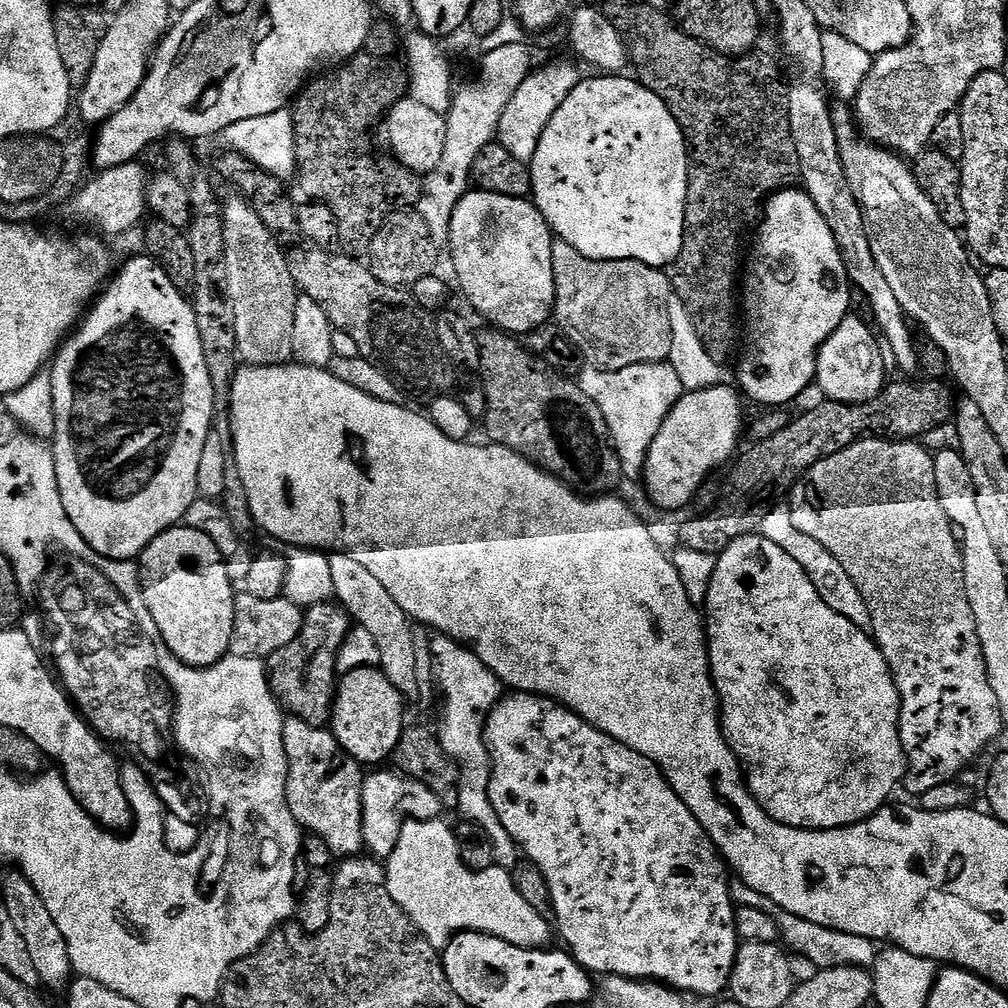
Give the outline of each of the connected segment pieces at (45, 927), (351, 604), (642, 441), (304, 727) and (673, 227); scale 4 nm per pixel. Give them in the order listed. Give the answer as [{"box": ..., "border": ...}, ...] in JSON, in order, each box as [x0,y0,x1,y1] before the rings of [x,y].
[{"box":[2,870,74,989],"border":[[[19,870],[12,873],[4,880],[2,898],[6,902],[6,910],[10,913],[13,922],[18,926],[22,939],[26,942],[28,953],[38,969],[38,978],[41,985],[49,984],[52,988],[63,989],[73,979],[74,965],[72,955],[68,949],[68,939],[58,930],[58,922],[50,910],[46,910],[46,902],[34,890],[34,886]]]},{"box":[328,551,418,700],"border":[[[333,551],[328,556],[330,574],[334,574],[335,599],[341,607],[347,609],[351,619],[361,628],[370,631],[377,640],[381,651],[380,669],[384,672],[394,688],[402,693],[405,699],[414,700],[418,697],[417,662],[415,662],[414,624],[402,610],[398,602],[387,591],[362,562],[345,552]]]},{"box":[578,362,685,481],"border":[[[668,362],[662,364],[639,364],[626,366],[622,370],[605,372],[603,368],[581,367],[578,373],[580,389],[602,410],[612,445],[620,459],[620,470],[625,481],[639,481],[644,475],[646,458],[662,422],[670,410],[684,395],[685,389],[678,374]]]},{"box":[282,715,365,858],"border":[[[289,715],[282,726],[282,741],[288,759],[286,798],[292,817],[305,833],[318,836],[330,846],[333,857],[351,858],[365,851],[362,832],[362,790],[365,773],[361,764],[336,741],[327,727],[310,726]]]},{"box":[530,74,687,266],"border":[[[592,74],[589,78],[581,79],[574,90],[554,110],[554,118],[542,130],[542,138],[538,142],[538,150],[530,162],[532,170],[532,195],[536,209],[544,215],[548,227],[559,239],[565,240],[578,254],[582,254],[587,260],[646,260],[647,263],[657,263],[659,266],[666,260],[670,260],[676,254],[676,249],[680,247],[680,224],[681,224],[681,204],[684,201],[684,152],[687,142],[684,140],[682,130],[670,114],[666,102],[658,98],[646,86],[642,86],[640,81],[629,78],[624,74]]]}]

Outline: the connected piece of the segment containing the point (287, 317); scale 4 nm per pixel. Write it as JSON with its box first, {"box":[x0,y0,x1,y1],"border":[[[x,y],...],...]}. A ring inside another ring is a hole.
{"box":[224,199,298,365],"border":[[[247,199],[224,200],[224,245],[226,246],[226,270],[230,274],[230,302],[234,302],[234,330],[236,331],[236,351],[245,365],[286,364],[293,359],[294,316],[298,289],[292,272],[288,269],[285,249],[280,249],[281,241],[258,218]]]}

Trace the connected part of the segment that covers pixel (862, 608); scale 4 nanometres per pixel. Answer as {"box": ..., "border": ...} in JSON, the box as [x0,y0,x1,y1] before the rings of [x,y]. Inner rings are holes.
{"box":[759,503,871,630],"border":[[[787,503],[777,504],[770,510],[770,514],[766,514],[759,535],[768,536],[770,542],[774,542],[774,546],[782,546],[782,550],[786,550],[786,554],[790,554],[790,558],[794,558],[794,562],[798,562],[798,566],[802,566],[802,570],[806,570],[810,582],[814,582],[822,602],[826,602],[826,606],[830,606],[830,610],[850,618],[850,622],[854,622],[854,626],[865,630],[871,629],[870,610],[866,610],[866,602],[862,602],[862,594],[858,594],[858,586],[854,586],[854,578],[850,578],[850,574],[846,574],[842,562],[838,562],[838,558],[834,558],[834,554],[830,554],[830,550],[826,550],[826,546],[822,546],[822,542],[814,542],[814,538],[810,538],[810,534],[802,534],[802,530],[798,530],[798,526],[794,526],[792,510]]]}

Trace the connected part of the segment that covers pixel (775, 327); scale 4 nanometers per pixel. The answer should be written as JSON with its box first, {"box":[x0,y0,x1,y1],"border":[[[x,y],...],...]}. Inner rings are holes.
{"box":[736,186,854,406],"border":[[[793,186],[784,188],[781,192],[773,192],[762,209],[759,228],[760,233],[757,234],[756,245],[752,248],[752,257],[749,260],[747,257],[746,271],[742,276],[742,324],[743,327],[744,324],[748,327],[748,345],[745,346],[744,353],[740,356],[740,365],[736,368],[736,376],[740,379],[740,384],[738,383],[739,391],[747,399],[749,396],[756,404],[768,404],[764,406],[788,406],[784,404],[798,399],[808,387],[810,389],[813,387],[816,379],[816,353],[824,345],[826,338],[830,338],[830,334],[834,334],[834,330],[849,316],[851,308],[848,307],[852,304],[854,289],[848,279],[848,271],[844,265],[838,242],[834,238],[830,226],[826,226],[826,218],[822,218],[822,214],[818,214],[818,206],[814,206],[814,202],[809,198],[803,187]]]}

